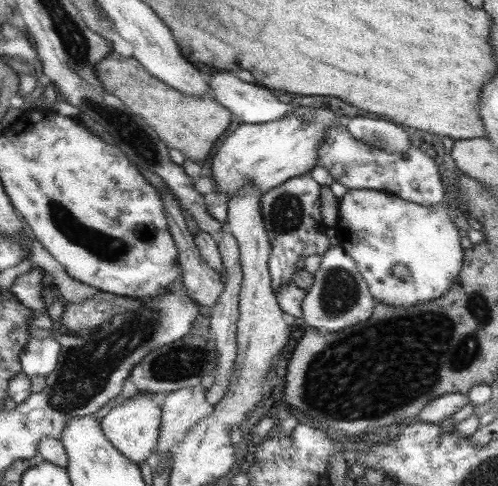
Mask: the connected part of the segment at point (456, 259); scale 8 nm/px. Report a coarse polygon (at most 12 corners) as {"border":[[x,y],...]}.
{"border":[[338,199],[339,245],[375,301],[440,298],[463,249],[447,203]]}

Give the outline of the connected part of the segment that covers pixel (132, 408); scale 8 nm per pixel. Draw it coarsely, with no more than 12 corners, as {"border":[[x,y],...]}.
{"border":[[125,398],[99,422],[113,448],[137,465],[156,452],[160,407]]}

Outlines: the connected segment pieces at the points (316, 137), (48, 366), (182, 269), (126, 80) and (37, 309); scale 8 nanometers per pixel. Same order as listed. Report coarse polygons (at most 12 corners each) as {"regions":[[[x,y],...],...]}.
{"regions":[[[296,104],[240,123],[211,158],[218,200],[245,183],[263,194],[317,166],[345,118]],[[29,337],[20,354],[20,372],[47,376],[60,344],[52,337]],[[158,195],[185,294],[211,308],[222,274],[200,257],[174,196]],[[131,58],[93,68],[103,90],[186,160],[207,160],[232,114]],[[41,269],[17,276],[8,289],[33,317],[47,310]]]}

